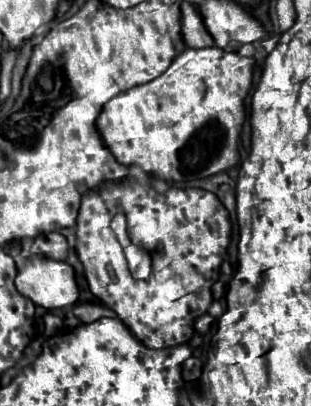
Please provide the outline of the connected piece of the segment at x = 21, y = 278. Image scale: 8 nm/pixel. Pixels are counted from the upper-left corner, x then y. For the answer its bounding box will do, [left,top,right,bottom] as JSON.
[16,256,78,310]

